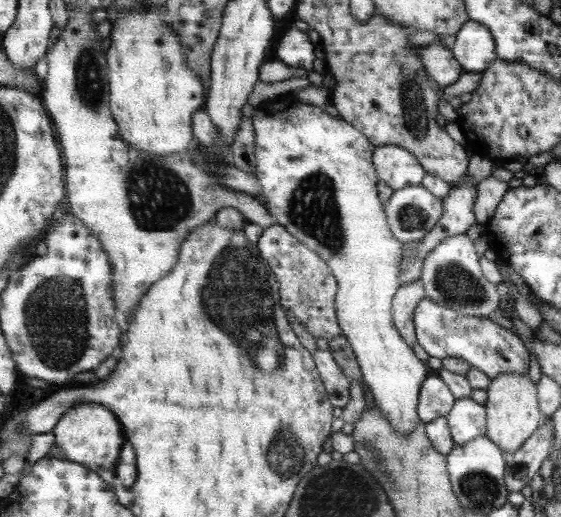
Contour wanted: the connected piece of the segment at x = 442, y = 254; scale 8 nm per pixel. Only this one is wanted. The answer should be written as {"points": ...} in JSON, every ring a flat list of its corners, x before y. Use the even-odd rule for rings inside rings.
{"points":[[464,233,443,238,434,250,428,252,418,280,422,283,425,298,459,313,486,317,498,308,498,294,494,290,496,284,484,284,478,268,478,258,474,254,474,246]]}

